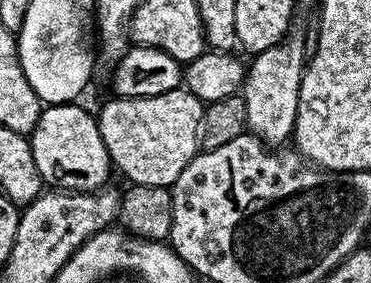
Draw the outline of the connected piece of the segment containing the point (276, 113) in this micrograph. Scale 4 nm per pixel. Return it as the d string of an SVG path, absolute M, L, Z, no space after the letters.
M293 26L278 45L255 52L256 59L246 71L242 94L246 101L247 130L265 145L284 145L293 138L296 130L298 97L304 76L306 60L303 57L305 28Z

